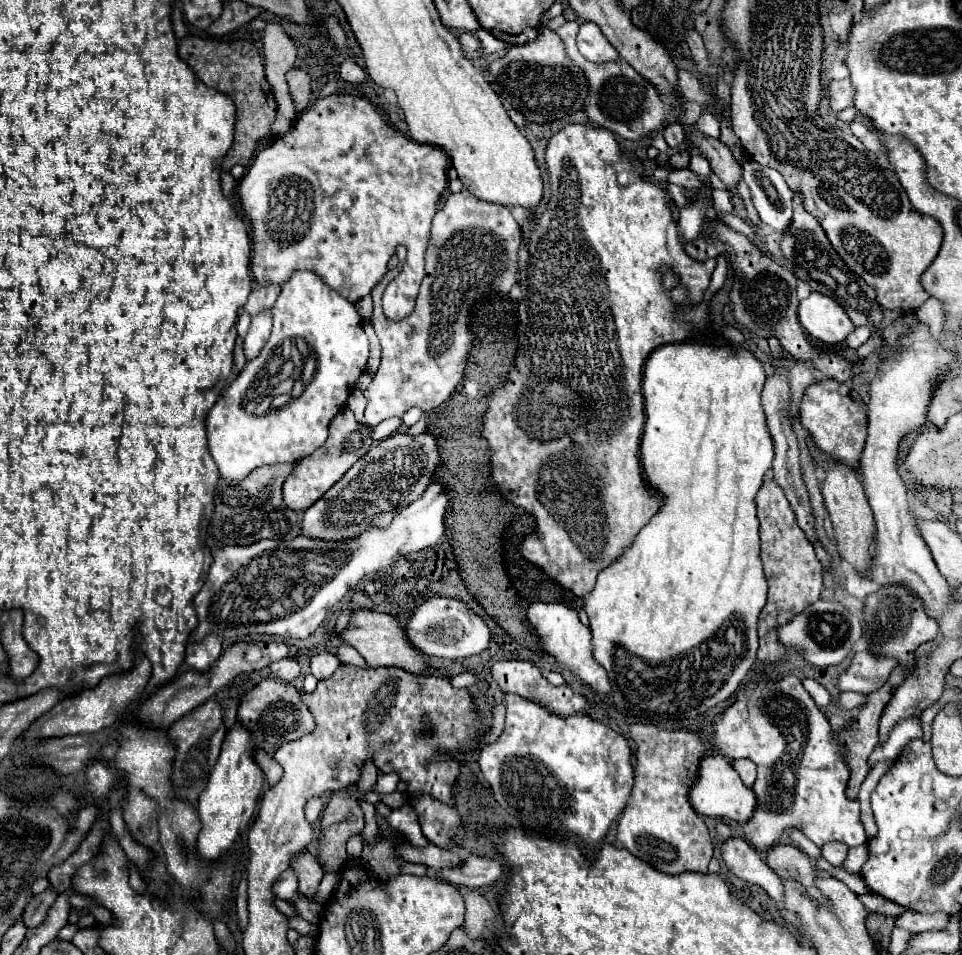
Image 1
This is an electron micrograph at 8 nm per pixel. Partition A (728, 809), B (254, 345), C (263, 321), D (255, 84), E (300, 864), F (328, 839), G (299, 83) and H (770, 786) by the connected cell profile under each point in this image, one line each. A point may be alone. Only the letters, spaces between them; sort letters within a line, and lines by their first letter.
A
B C
D
E
F
G
H

